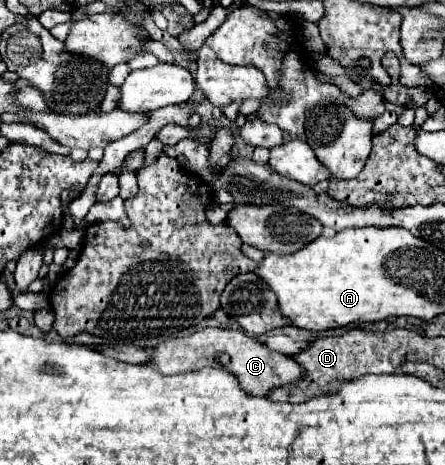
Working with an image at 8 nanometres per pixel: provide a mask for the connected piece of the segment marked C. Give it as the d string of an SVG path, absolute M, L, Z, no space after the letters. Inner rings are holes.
M203 328L185 338L159 342L151 350L151 360L147 364L163 374L181 374L205 366L225 368L239 380L239 386L243 386L245 392L253 396L265 396L269 390L295 382L303 376L303 368L291 356L273 352L257 338L251 338L243 330L233 328Z

